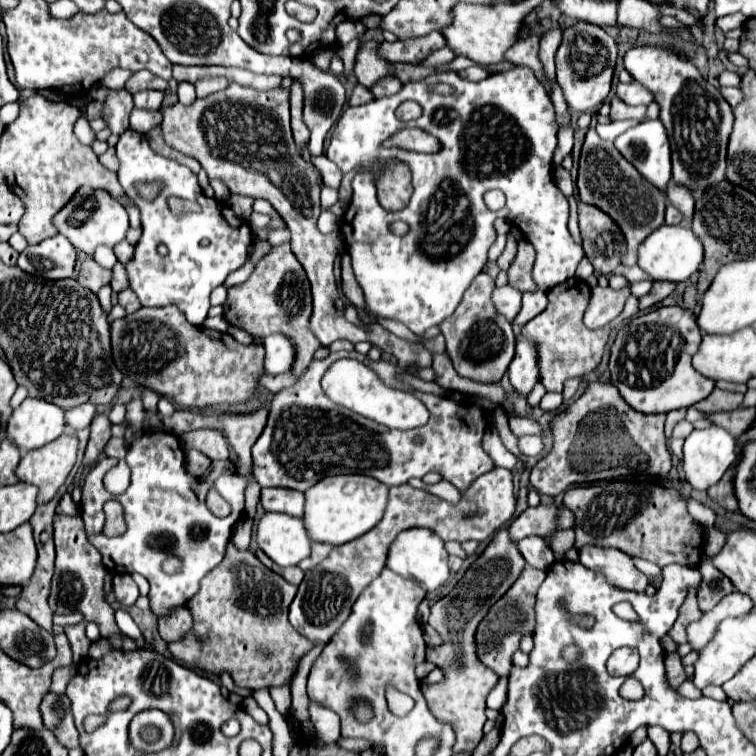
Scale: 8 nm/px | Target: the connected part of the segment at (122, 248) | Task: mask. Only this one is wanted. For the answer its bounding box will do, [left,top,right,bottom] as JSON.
[116,241,134,265]

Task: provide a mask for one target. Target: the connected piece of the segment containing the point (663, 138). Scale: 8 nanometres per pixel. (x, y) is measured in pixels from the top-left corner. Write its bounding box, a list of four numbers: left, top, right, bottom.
[616,121,672,189]

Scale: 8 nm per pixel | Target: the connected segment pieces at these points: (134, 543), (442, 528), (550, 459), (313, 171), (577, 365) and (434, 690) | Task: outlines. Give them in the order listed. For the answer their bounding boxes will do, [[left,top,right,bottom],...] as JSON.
[[82,433,246,615],[290,425,518,645],[530,383,670,497],[162,83,432,367],[522,277,638,391],[422,529,524,751]]

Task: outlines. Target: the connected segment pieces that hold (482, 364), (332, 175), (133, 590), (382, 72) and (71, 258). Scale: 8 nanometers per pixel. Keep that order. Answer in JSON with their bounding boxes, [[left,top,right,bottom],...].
[[440,273,516,383],[311,154,342,189],[114,575,138,607],[356,41,390,89],[18,235,76,279]]

